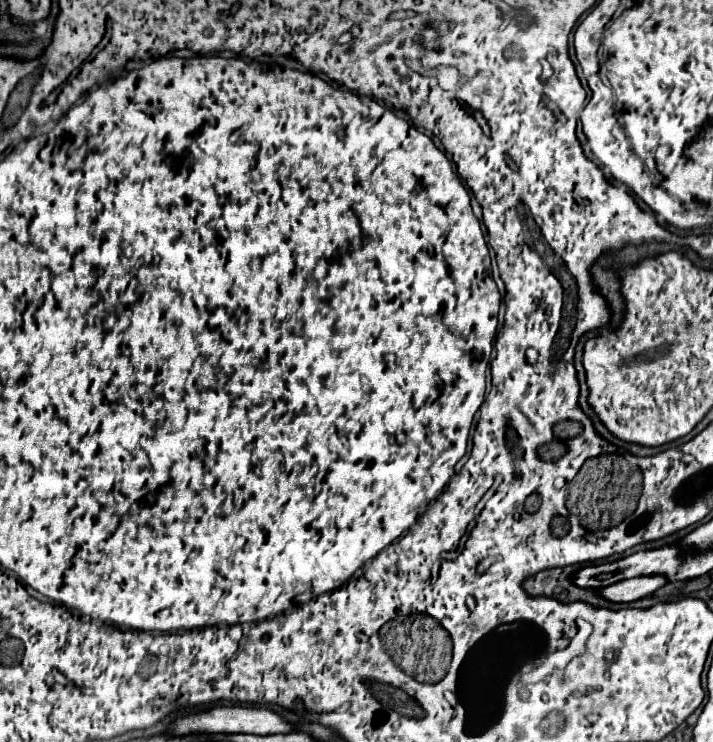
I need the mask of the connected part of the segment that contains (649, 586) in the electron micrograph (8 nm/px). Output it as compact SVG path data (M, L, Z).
M640 576L640 578L630 578L618 584L612 584L604 590L598 590L598 596L602 596L608 602L634 602L644 596L650 596L656 592L660 586L666 584L664 576Z

